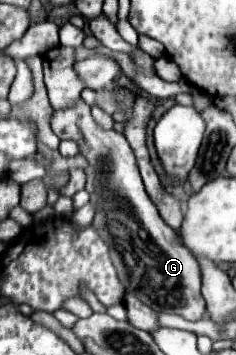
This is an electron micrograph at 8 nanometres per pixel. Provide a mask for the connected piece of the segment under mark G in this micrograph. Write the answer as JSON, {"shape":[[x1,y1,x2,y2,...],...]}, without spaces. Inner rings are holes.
{"shape":[[82,101,72,109,54,111,52,131,60,139,78,141,80,153,90,163,86,169,86,191,90,193,90,201,98,207,94,227,110,247,112,263,126,291,136,295,154,311,174,313,188,321,198,321,204,313,198,261,186,247,182,247,178,233,162,223,158,209,146,195,136,157,126,137,114,129,102,131,96,127,90,107]]}

